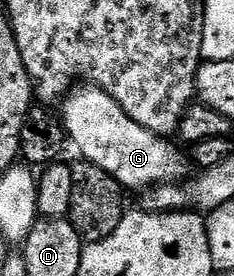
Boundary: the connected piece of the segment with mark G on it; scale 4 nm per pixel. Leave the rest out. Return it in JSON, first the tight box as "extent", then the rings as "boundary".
{"extent":[62,85,189,188],"boundary":[[[85,85],[85,90],[73,89],[63,99],[62,121],[71,145],[81,150],[87,161],[102,168],[125,188],[147,188],[157,184],[176,184],[185,177],[189,159],[167,137],[142,128],[104,90]]]}

